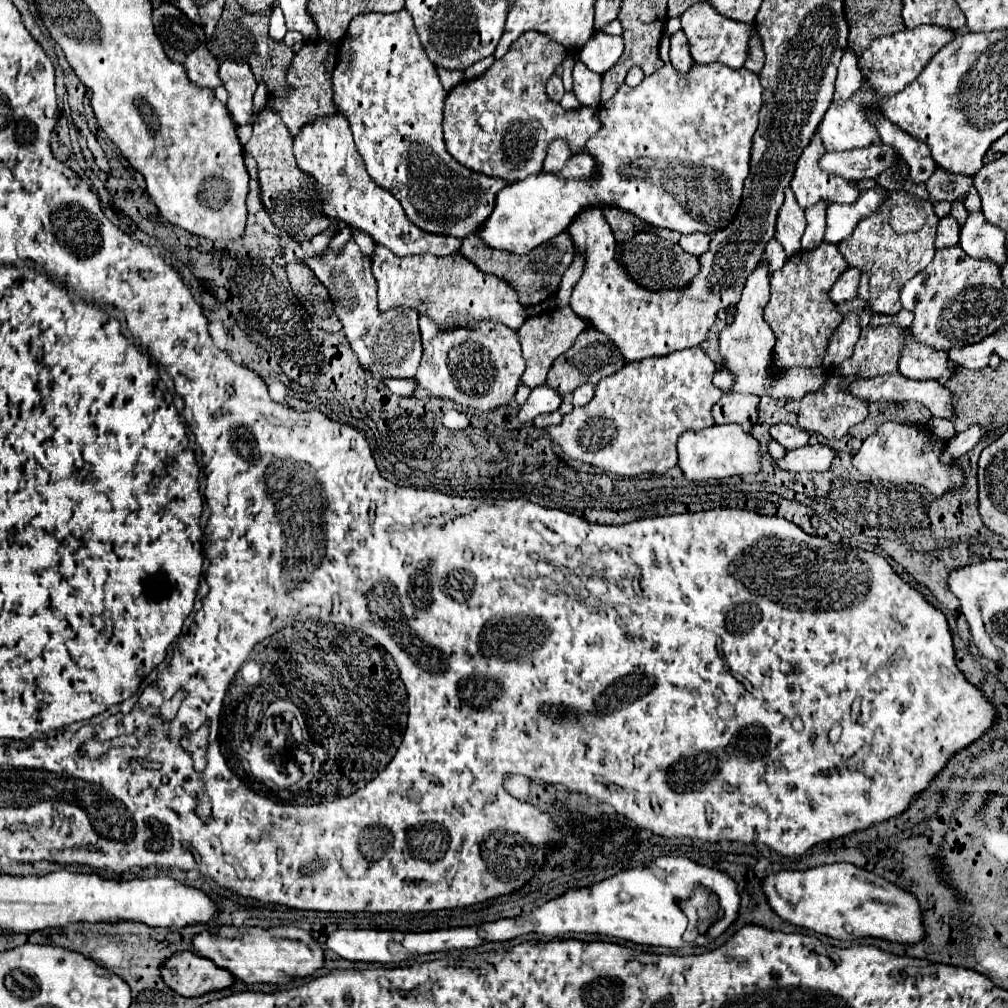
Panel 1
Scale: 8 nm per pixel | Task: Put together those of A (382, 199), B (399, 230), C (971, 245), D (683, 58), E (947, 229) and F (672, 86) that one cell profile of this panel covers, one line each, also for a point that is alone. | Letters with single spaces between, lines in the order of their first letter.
A B
C
D
E
F

